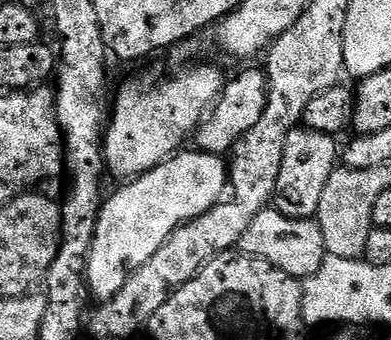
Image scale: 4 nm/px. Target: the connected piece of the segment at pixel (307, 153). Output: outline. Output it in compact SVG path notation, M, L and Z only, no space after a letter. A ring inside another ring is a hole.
M306 127L289 131L289 139L285 139L285 151L281 155L281 175L277 175L274 208L298 221L314 218L318 214L325 183L329 183L329 175L333 175L341 157L340 146L335 146L335 141L332 134L318 133Z

